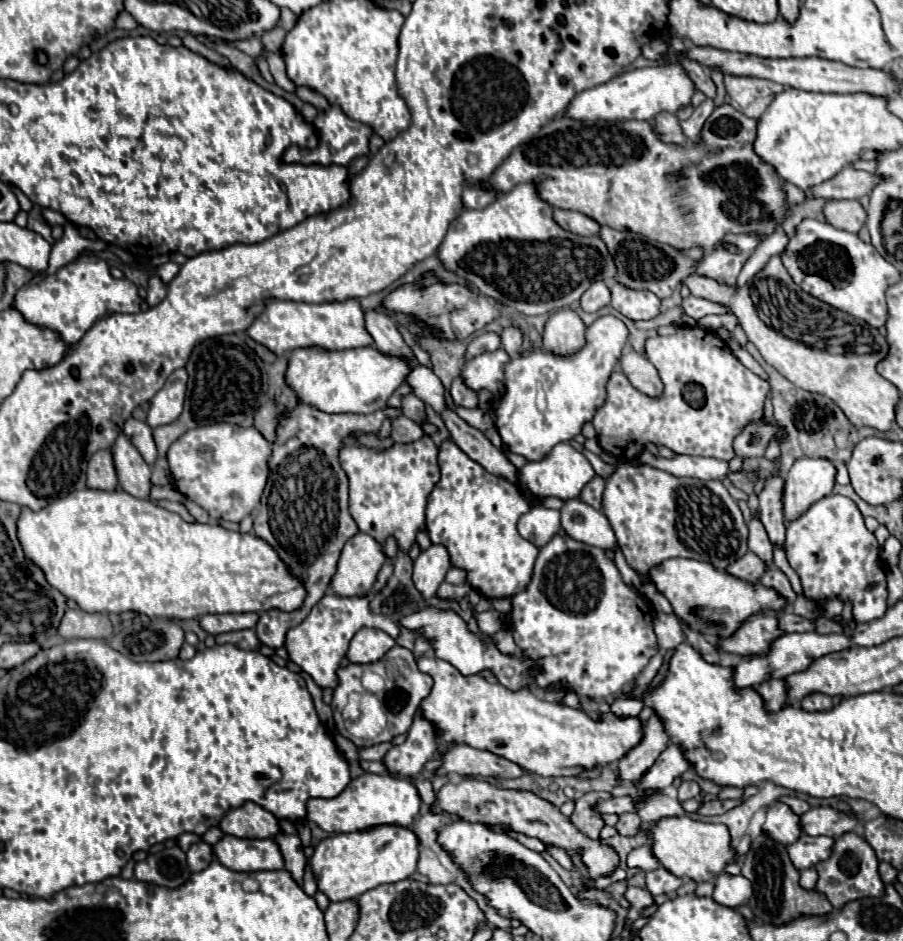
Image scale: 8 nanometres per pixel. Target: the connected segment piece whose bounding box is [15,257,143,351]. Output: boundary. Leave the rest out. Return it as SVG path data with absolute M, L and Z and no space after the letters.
M79 257L79 261L61 267L53 277L47 277L37 285L25 285L15 295L15 309L25 317L25 321L55 331L67 345L67 351L99 319L113 313L139 313L141 303L143 299L139 297L135 283L115 279L109 273L107 263L99 257Z

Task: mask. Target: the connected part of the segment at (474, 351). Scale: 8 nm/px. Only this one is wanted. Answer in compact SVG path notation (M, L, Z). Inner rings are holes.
M487 331L487 333L481 333L477 337L473 337L469 341L469 347L467 347L467 359L483 353L483 351L497 351L501 347L501 337L499 333L493 333L493 331Z

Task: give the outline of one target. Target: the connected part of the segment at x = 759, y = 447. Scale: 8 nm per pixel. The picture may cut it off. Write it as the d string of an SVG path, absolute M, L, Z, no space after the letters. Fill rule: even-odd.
M751 423L743 429L743 433L735 439L733 447L735 447L735 455L739 457L761 457L767 449L769 439L779 439L779 429L775 425L767 425L763 423Z

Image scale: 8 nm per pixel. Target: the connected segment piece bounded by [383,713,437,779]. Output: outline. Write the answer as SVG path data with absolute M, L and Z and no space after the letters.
M417 713L407 741L401 745L395 745L387 751L383 757L383 763L389 771L389 775L399 779L413 779L417 777L425 763L435 755L437 749L437 735L433 731L433 725Z

